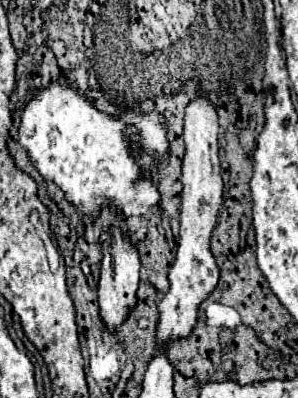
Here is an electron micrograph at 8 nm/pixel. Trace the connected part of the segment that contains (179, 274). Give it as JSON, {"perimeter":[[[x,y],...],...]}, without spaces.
{"perimeter":[[[198,97],[186,107],[184,119],[184,157],[182,157],[182,219],[180,219],[180,245],[176,261],[170,269],[170,291],[160,303],[158,341],[170,337],[186,337],[198,323],[198,305],[210,295],[218,283],[218,265],[210,251],[210,233],[218,219],[222,205],[222,169],[218,145],[218,115],[208,99]]]}

